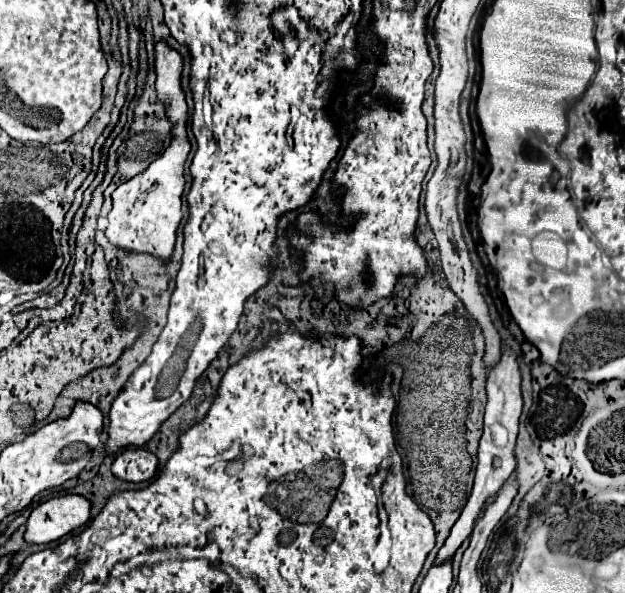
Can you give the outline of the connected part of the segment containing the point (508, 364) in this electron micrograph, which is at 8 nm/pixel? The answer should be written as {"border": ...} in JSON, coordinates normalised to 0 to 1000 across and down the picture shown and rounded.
{"border":[[[803,578],[803,599],[800,609],[784,622],[784,632],[778,639],[778,659],[781,659],[781,683],[778,683],[778,703],[774,703],[774,734],[768,740],[765,754],[765,784],[762,784],[762,804],[758,804],[758,821],[749,838],[746,855],[739,858],[736,875],[726,882],[720,906],[714,909],[710,922],[701,929],[698,949],[723,939],[730,926],[739,919],[739,912],[755,899],[758,879],[765,865],[774,858],[774,848],[784,835],[790,835],[800,818],[816,804],[816,798],[826,788],[822,777],[822,750],[826,750],[826,734],[829,734],[829,703],[835,696],[835,659],[832,659],[832,619],[829,619],[829,599]]]}

